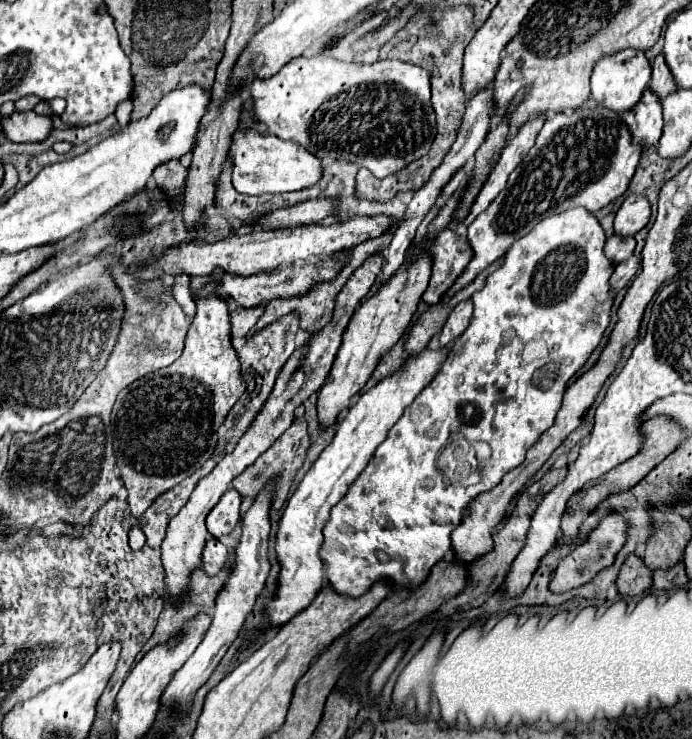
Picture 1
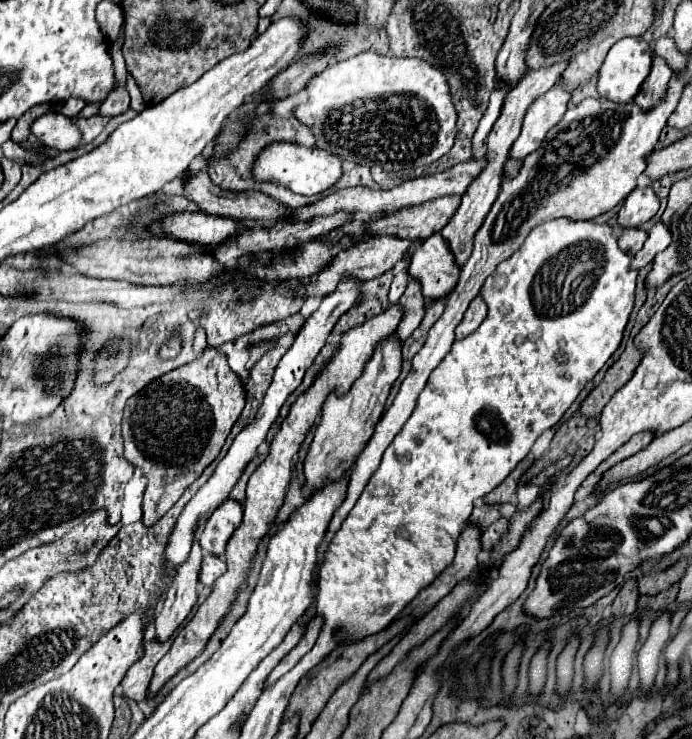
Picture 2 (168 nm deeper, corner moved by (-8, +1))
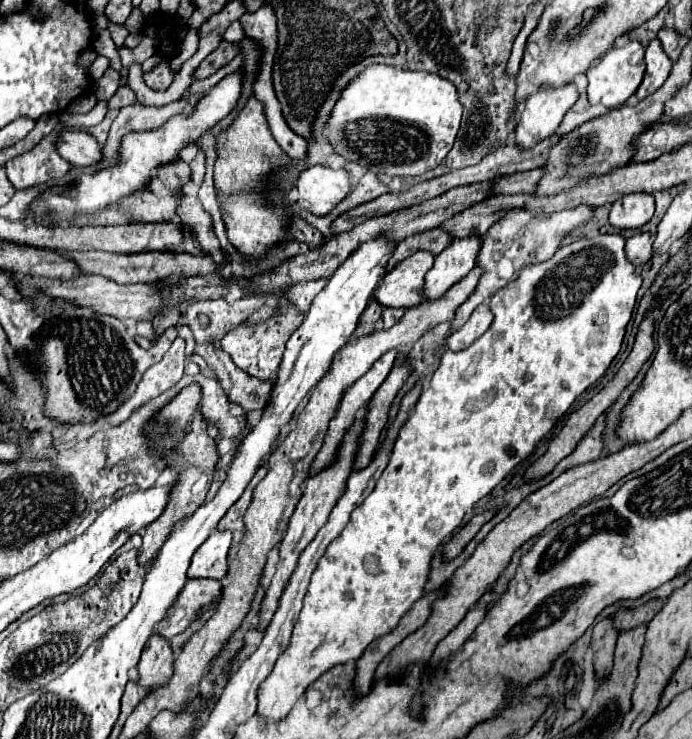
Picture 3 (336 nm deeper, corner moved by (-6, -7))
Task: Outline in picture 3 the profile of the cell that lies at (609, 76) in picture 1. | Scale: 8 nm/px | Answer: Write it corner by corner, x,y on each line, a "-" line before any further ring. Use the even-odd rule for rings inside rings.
630,41
624,47
612,47
606,55
600,57
598,63
594,63
586,75
588,75
588,101
590,105
604,105
608,109
624,105
640,87
644,77
644,47
638,41

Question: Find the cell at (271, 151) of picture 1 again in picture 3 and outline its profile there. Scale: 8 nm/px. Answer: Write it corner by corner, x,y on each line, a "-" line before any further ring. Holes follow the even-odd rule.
314,165
298,175
298,205
314,215
326,215
350,193
344,169

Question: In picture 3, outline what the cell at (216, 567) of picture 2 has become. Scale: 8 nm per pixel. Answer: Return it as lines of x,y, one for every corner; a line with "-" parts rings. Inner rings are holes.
188,579
174,605
168,609
166,619
160,621
156,631
166,639
182,633
190,621
196,617
198,609
218,601
222,589
222,581
218,579

